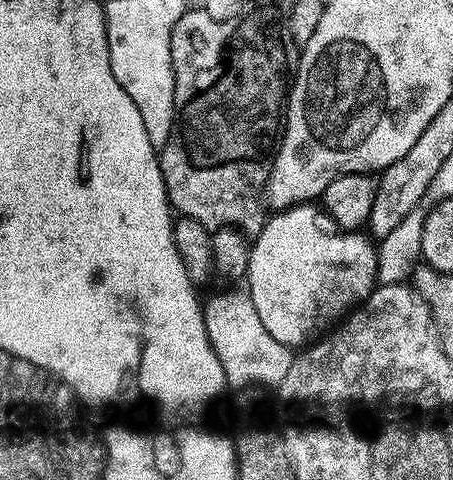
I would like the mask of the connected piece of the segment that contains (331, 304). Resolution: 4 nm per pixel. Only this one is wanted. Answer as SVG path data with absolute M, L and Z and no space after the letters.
M306 203L274 212L261 232L256 234L249 251L247 292L255 303L255 311L259 311L263 327L267 327L267 331L271 331L279 343L305 347L360 305L378 284L377 276L377 245L364 232L338 231L331 227L324 208Z

